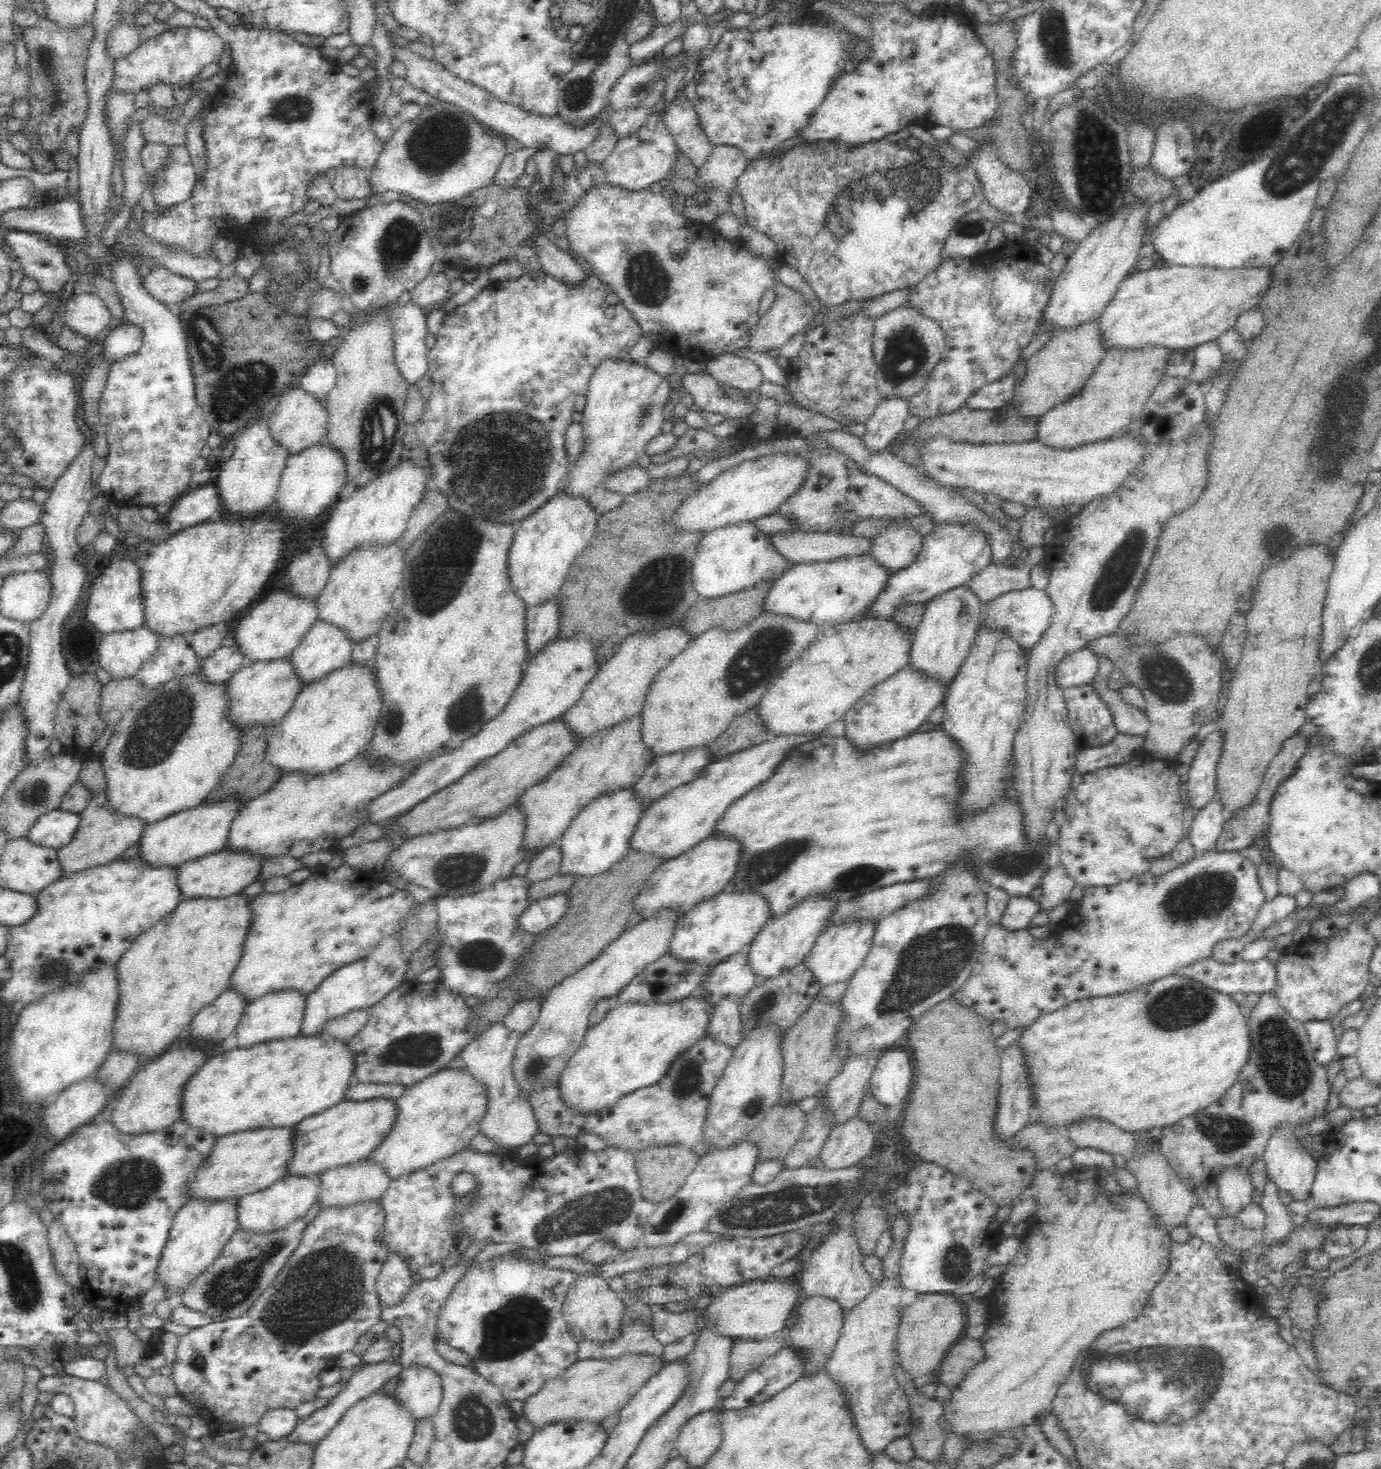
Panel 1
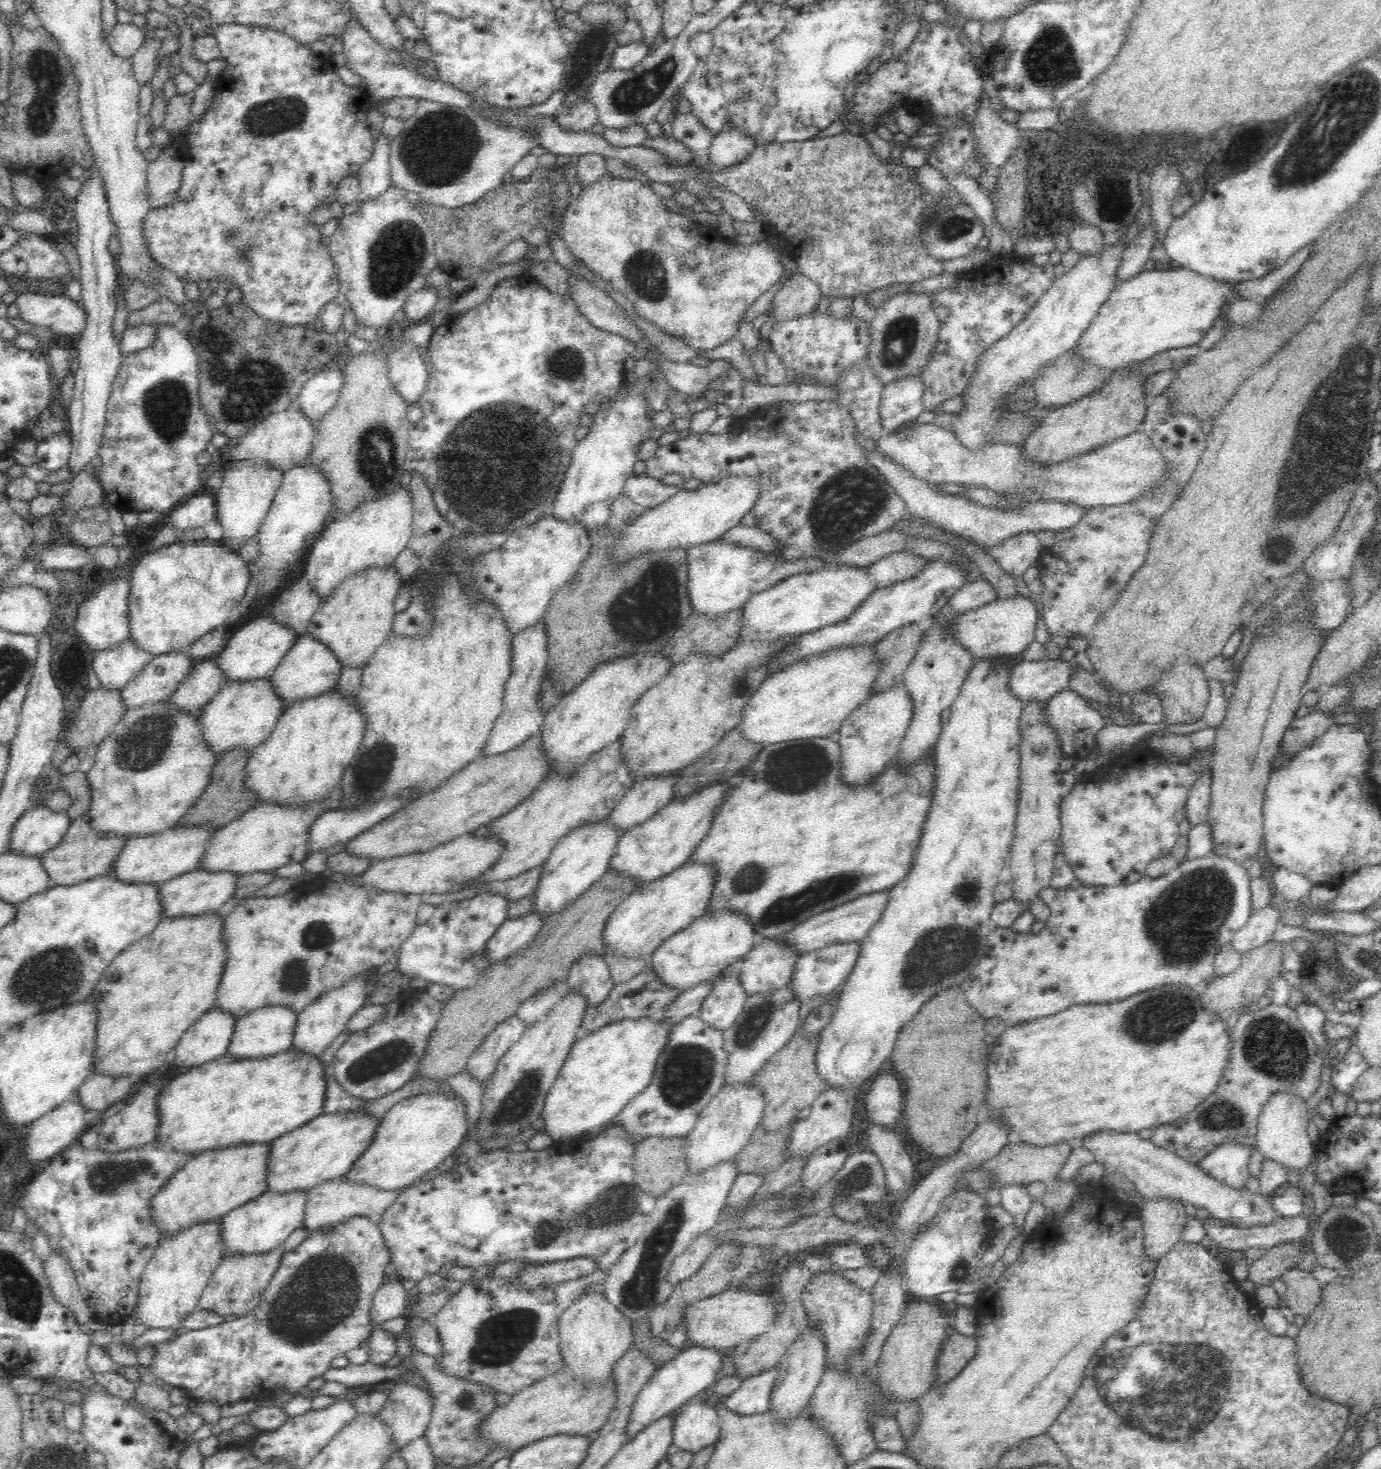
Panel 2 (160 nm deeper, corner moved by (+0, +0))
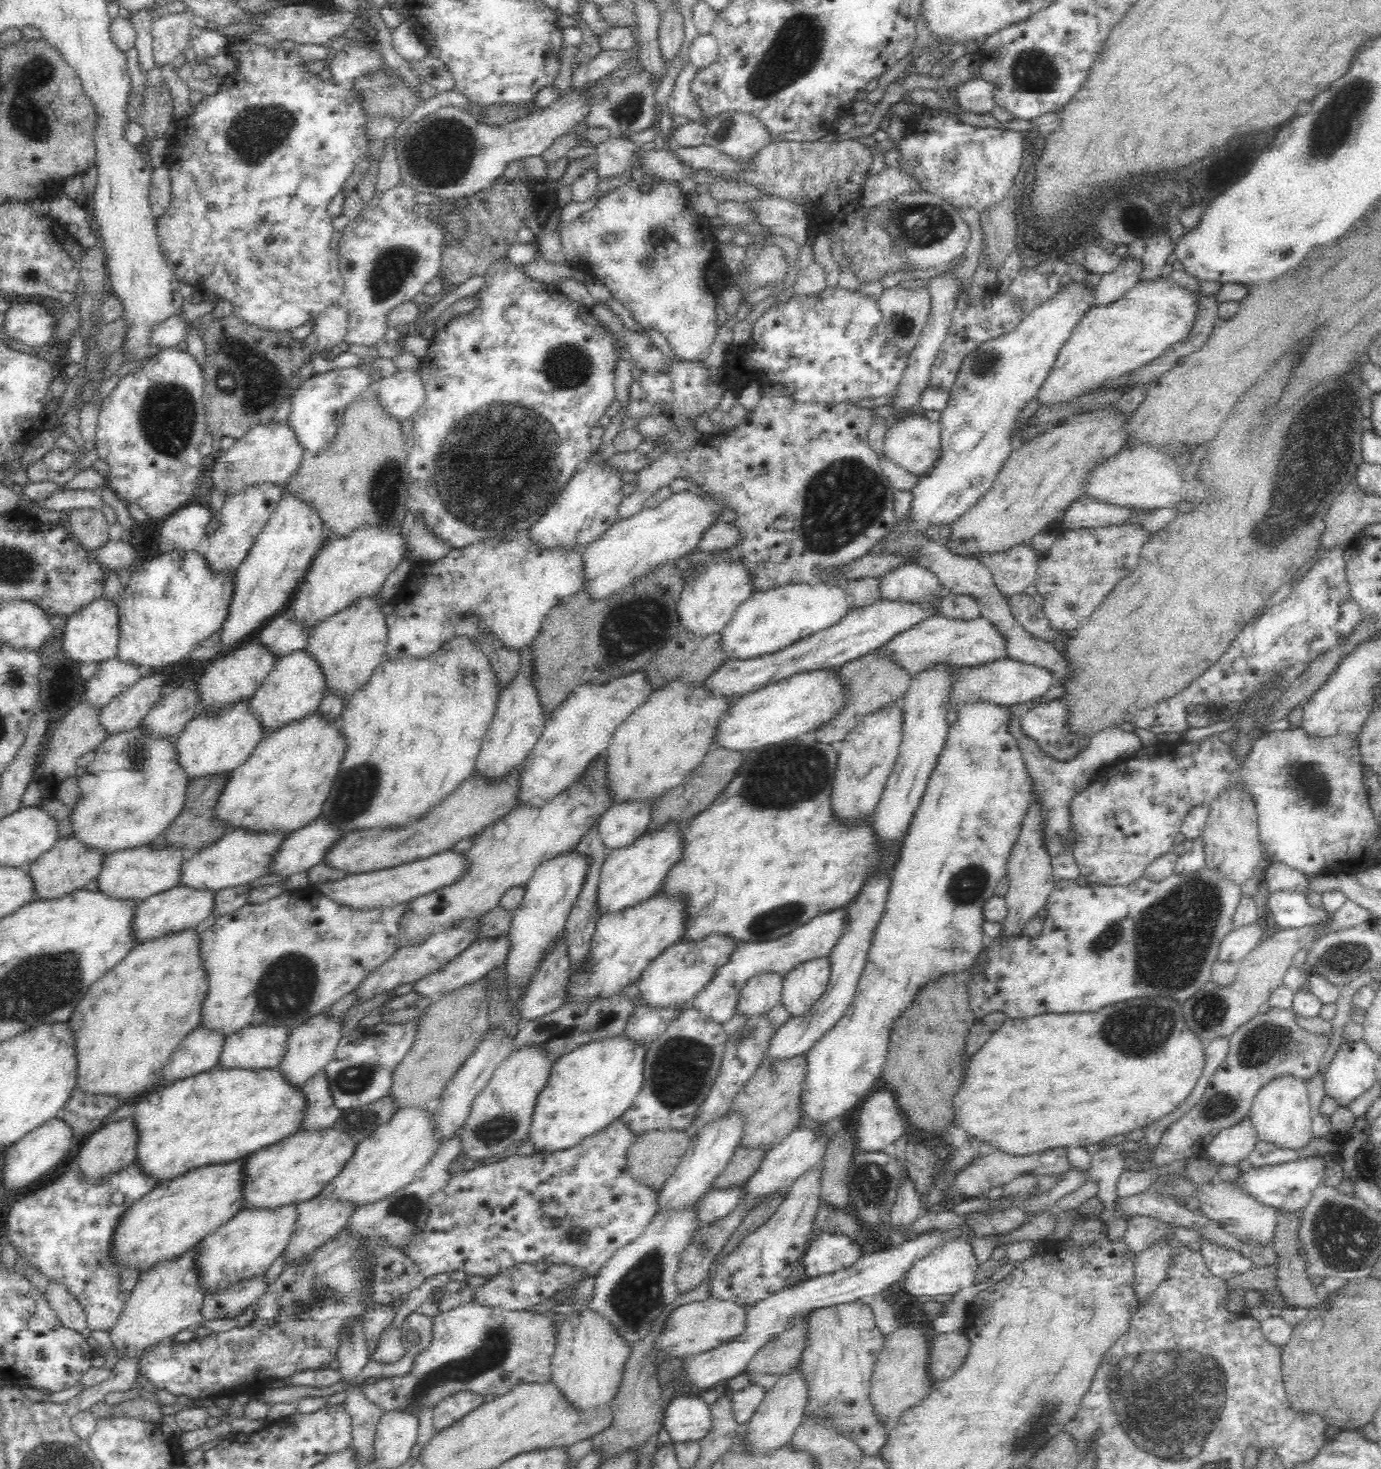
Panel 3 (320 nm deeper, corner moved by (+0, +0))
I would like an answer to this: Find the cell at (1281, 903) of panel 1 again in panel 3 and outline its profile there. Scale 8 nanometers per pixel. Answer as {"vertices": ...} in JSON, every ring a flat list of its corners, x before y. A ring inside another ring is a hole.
{"vertices":[[1254,921,1236,927,1226,935,1217,960,1238,962,1261,944,1262,936,1264,936,1264,926,1260,922]]}

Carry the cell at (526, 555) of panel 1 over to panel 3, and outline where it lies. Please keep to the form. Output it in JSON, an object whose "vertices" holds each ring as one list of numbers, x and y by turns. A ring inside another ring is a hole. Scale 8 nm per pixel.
{"vertices":[[524,534,510,540,488,537,453,548,438,562,414,563,410,576,390,602,394,610,386,619,388,642,385,656,425,657,451,636,460,633,472,639,480,639,479,632,486,628,494,633,496,639,502,639,508,647,519,652,538,636,546,613,584,584,586,565,582,549,544,545,530,539,529,534]]}

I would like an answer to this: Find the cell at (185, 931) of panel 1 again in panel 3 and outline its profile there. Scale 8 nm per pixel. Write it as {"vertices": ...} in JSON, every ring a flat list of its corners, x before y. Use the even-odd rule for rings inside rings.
{"vertices":[[192,927,159,937,142,940,118,964,99,976,84,992,68,1020,76,1033,77,1086,81,1090,134,1100,158,1082,161,1069,168,1064,178,1043,202,1023,202,1006,208,996,208,969,202,959,200,934,196,927]]}

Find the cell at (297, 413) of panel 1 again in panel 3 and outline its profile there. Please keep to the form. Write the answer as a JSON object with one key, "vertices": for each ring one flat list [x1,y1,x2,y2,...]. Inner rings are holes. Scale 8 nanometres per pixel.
{"vertices":[[288,421,254,425,244,436,237,438,232,447,222,451,216,458,213,489,219,490,227,497,248,483,269,482,284,485,298,468,301,468,302,459,306,456,298,433,292,429]]}

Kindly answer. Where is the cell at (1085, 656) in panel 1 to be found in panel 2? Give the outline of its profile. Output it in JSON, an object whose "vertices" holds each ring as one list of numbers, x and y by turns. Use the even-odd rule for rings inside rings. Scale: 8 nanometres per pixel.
{"vertices":[[1074,659,1022,661,1012,666,1012,693,1025,701,1036,697,1048,701,1057,692,1068,689,1072,676,1081,667]]}

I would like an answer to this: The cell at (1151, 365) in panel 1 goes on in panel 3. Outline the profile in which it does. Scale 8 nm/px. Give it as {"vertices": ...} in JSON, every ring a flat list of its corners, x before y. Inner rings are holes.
{"vertices":[[1112,402,1108,406,1071,414,1024,442,1018,450,1012,450,990,490,968,512,952,522,952,540,946,545,954,553,973,557,976,551,1001,551,1021,542,1032,543,1033,536,1051,529,1053,518,1084,494,1083,476,1088,475,1088,470,1128,443,1128,418,1132,412,1120,411,1118,406]]}

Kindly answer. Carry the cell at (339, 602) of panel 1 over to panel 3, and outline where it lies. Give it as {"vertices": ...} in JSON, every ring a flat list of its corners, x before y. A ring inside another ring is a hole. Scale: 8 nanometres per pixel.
{"vertices":[[376,593,362,595,350,601,340,612,320,619,309,630,306,651,318,657,328,681,328,691,344,695,346,700,370,678,374,667,385,656,388,625,382,605]]}

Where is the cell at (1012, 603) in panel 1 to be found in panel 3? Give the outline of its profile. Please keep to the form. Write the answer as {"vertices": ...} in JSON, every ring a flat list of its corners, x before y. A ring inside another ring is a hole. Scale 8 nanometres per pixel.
{"vertices":[[984,613,973,619,956,619,956,617,938,614,914,624,906,632,897,634,878,651,880,655,886,655,888,659,892,657,900,661,913,677,920,669,932,663,952,663,952,665,974,667,1007,658,1008,637]]}

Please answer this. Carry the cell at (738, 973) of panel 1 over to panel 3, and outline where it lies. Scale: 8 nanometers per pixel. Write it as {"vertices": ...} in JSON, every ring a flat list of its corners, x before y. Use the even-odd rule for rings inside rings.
{"vertices":[[694,998,688,999,677,1007,655,1007,646,1004,636,1008,626,1024,624,1033,630,1035,632,1039,638,1039,642,1043,650,1043,660,1036,671,1022,678,1020,678,1016,686,1008,694,1007]]}

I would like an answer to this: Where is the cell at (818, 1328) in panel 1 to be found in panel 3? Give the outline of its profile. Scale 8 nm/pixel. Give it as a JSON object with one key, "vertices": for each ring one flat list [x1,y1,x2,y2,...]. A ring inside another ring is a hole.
{"vertices":[[799,1361,794,1368,779,1375,776,1384,765,1392,764,1400,754,1412,750,1423,746,1424,747,1434,749,1434,748,1445,756,1451,769,1451,778,1448,792,1440,798,1426,804,1420,806,1404,808,1404,808,1377,804,1375,805,1370,801,1368,803,1364]]}

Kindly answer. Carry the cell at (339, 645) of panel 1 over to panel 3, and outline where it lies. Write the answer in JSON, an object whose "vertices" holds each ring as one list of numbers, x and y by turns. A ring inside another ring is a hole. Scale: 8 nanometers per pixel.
{"vertices":[[304,649,292,651,282,655,276,660,274,668,263,680,260,688,252,697,252,712,264,721,266,733,278,728,280,725,295,721,319,708,324,695,328,691,328,681,324,669,312,653]]}

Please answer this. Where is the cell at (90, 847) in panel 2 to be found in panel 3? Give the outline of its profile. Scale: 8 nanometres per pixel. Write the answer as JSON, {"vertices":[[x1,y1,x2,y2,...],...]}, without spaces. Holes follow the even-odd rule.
{"vertices":[[71,833,67,837,59,839,51,850,41,854,26,867,30,877,33,878,34,885,37,886,36,898,59,897,82,889,101,874,102,864,104,864,107,855,102,848,93,848,93,846,81,842,77,838,77,834]]}

